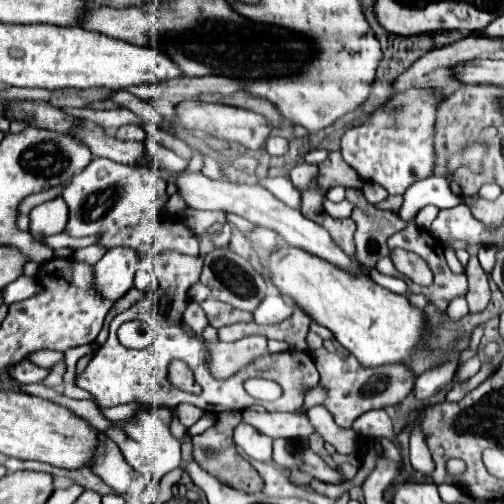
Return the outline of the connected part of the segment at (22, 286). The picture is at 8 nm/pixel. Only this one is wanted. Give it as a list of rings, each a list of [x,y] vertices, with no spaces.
[[[18,277],[16,281],[12,281],[10,285],[6,285],[2,289],[2,295],[4,295],[4,303],[16,303],[16,301],[24,301],[28,297],[34,297],[38,295],[42,289],[40,289],[40,283],[36,279],[30,279],[30,277]]]

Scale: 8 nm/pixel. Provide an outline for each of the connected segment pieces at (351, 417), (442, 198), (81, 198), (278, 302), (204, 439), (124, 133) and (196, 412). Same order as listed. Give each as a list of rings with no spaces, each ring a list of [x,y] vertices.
[[[324,347],[312,351],[312,357],[316,359],[320,383],[328,387],[328,399],[324,401],[324,405],[334,415],[334,421],[344,429],[352,427],[352,423],[366,411],[384,409],[384,407],[400,403],[414,389],[416,375],[406,365],[384,365],[384,367],[376,367],[376,369],[364,369],[356,361],[356,357],[348,355],[348,357],[340,359],[336,353],[326,351]]]
[[[446,175],[428,177],[422,181],[416,181],[412,187],[408,187],[408,191],[404,193],[404,203],[398,209],[398,217],[402,221],[414,221],[418,211],[426,205],[454,207],[458,203],[460,203],[460,197],[452,197]]]
[[[154,139],[144,141],[148,165],[114,165],[108,159],[92,159],[88,169],[72,177],[68,187],[64,189],[62,197],[70,209],[68,223],[96,223],[94,229],[80,229],[82,235],[96,235],[98,245],[106,251],[116,247],[130,247],[138,253],[140,259],[156,257],[164,251],[176,251],[184,255],[198,257],[200,243],[198,237],[186,227],[179,218],[162,218],[162,209],[168,201],[166,181],[156,173],[156,165],[162,169],[184,171],[188,161],[178,157],[174,151],[166,149]]]
[[[270,293],[254,311],[254,321],[258,325],[276,325],[280,321],[286,321],[290,315],[292,307],[278,293]]]
[[[228,411],[228,413],[220,415],[220,421],[216,421],[216,425],[212,425],[210,429],[206,429],[200,435],[194,435],[194,459],[206,473],[214,475],[218,481],[224,481],[224,485],[238,489],[238,491],[244,491],[244,493],[260,493],[264,489],[262,477],[236,451],[234,441],[232,441],[232,433],[240,421],[242,421],[242,411],[236,411],[236,413]]]
[[[124,125],[124,127],[120,127],[116,131],[116,137],[122,139],[122,141],[144,141],[146,139],[146,133],[138,125]]]
[[[188,403],[176,407],[176,415],[178,415],[180,423],[182,423],[186,429],[190,429],[190,427],[202,417],[202,413],[204,413],[202,409],[198,409],[198,407],[194,407],[194,405],[188,405]]]

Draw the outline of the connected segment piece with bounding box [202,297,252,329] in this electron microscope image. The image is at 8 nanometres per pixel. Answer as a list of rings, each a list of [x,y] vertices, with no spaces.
[[[206,299],[202,303],[202,309],[208,317],[208,323],[212,327],[224,327],[224,325],[232,325],[232,323],[240,323],[240,321],[252,321],[252,313],[248,311],[238,311],[238,309],[232,309],[230,305],[224,305],[222,301],[216,301],[216,299]]]

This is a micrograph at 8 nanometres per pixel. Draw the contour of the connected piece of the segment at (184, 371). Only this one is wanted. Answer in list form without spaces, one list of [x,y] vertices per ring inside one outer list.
[[[174,361],[168,369],[168,379],[174,387],[188,391],[188,393],[200,393],[200,385],[194,381],[192,371],[182,361]]]

